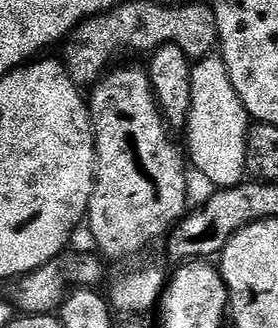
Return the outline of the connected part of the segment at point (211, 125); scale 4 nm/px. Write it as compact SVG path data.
M206 55L198 58L191 71L191 83L191 110L185 130L190 164L211 179L216 187L238 185L244 180L247 167L245 147L249 118L247 108L241 103L229 79L229 71L222 56Z

